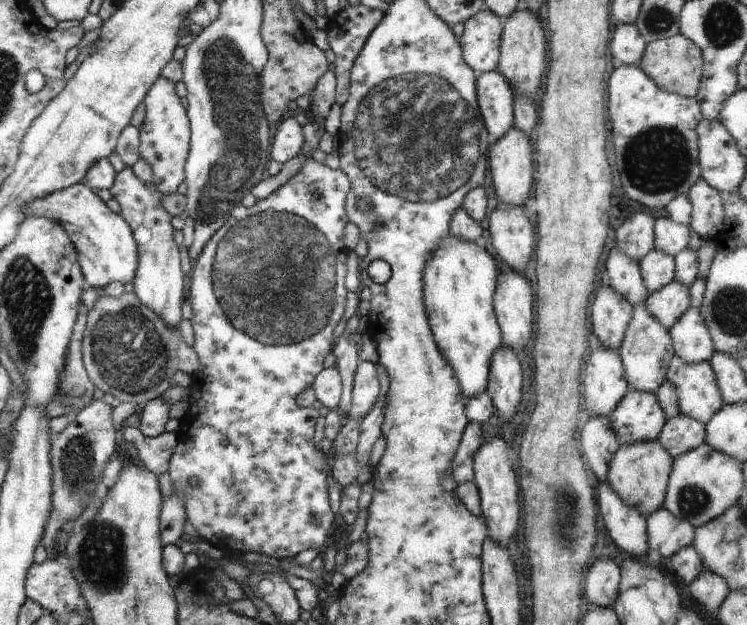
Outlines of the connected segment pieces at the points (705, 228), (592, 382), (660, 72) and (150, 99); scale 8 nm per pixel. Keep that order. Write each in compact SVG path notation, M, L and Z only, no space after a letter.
M700 177L687 192L692 204L691 230L699 237L717 237L725 232L724 194Z
M591 332L593 341L592 349L587 356L586 366L583 366L583 406L584 411L590 416L607 417L616 405L623 399L623 396L630 388L619 353L613 350L602 348L599 343L595 343L596 338Z
M679 32L676 36L647 43L638 66L662 90L683 97L695 97L700 88L703 64L702 51Z
M161 76L150 87L143 102L146 104L146 115L139 126L138 152L152 168L153 185L163 195L173 195L185 181L185 164L191 137L187 110L176 95L175 83Z

